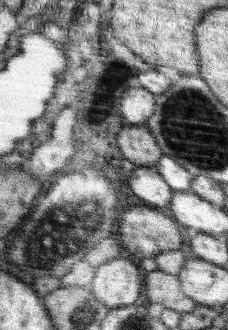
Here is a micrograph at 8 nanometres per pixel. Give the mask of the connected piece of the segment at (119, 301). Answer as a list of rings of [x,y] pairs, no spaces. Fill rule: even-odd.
[[[122,256],[96,268],[88,287],[97,302],[101,302],[107,308],[129,306],[141,295],[141,283],[137,275],[139,269],[131,261],[127,261],[127,257]]]

